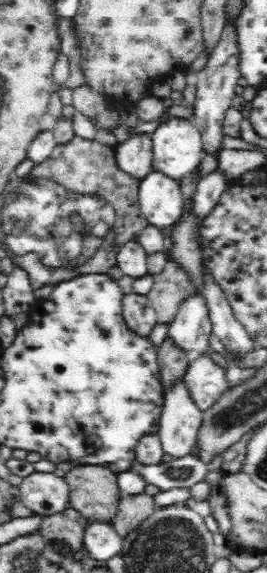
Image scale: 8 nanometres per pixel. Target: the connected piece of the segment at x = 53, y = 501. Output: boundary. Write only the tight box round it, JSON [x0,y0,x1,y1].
[19,472,70,518]

